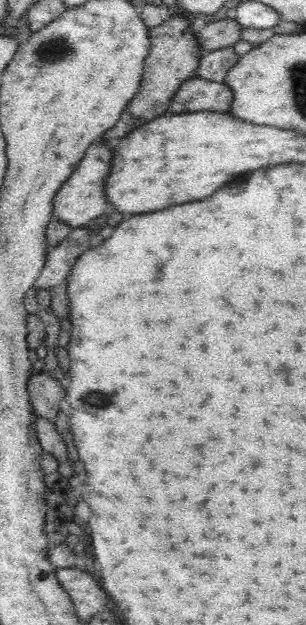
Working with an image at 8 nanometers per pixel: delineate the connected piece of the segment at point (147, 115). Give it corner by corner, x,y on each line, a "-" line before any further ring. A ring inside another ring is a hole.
166,16
163,25
153,27
149,30
151,37
151,52
145,60
143,66
143,80
141,86
135,94
135,98
129,102
127,108
123,111
121,120
117,122
115,128
102,134
96,142
107,142
125,136
127,132
135,130
137,126
155,120
157,116
167,114
167,107
172,94
179,88
179,85
185,80
194,76
194,70
199,64
201,52
196,45
194,34
191,33
191,26
188,25
184,17

